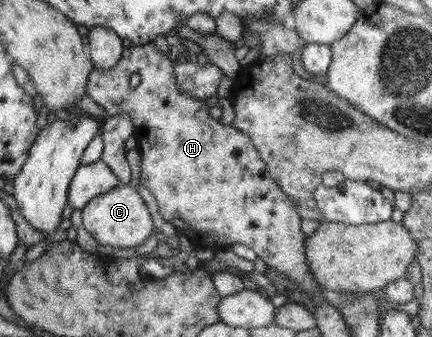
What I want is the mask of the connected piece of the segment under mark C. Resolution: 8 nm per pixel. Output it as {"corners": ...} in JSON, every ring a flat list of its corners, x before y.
{"corners":[[129,184,116,185,114,189,96,195,82,209,82,227,86,228,101,244,112,247,136,247,156,231,150,212,142,196]]}

